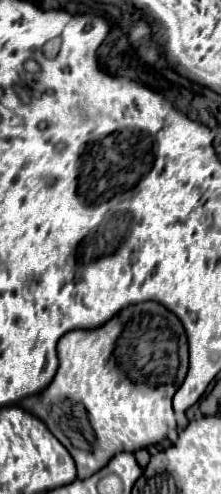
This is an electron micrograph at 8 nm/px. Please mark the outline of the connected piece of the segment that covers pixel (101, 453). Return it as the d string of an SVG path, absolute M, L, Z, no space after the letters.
M140 302L120 310L110 322L96 330L72 330L64 334L58 342L58 360L60 368L54 376L54 384L50 382L50 386L40 392L40 400L30 400L28 410L46 422L50 432L62 440L76 462L78 478L90 478L118 452L136 452L162 442L168 432L176 428L172 396L188 372L188 342L182 322L162 304Z

